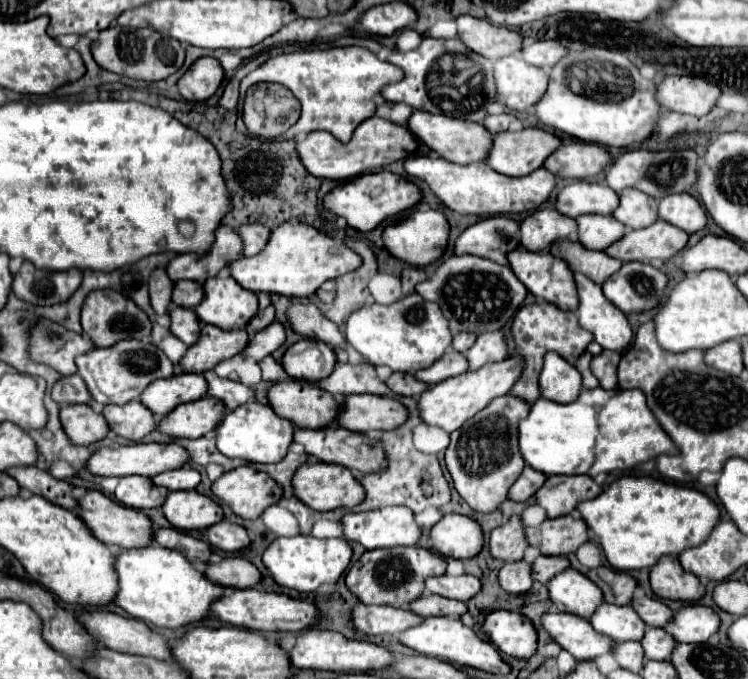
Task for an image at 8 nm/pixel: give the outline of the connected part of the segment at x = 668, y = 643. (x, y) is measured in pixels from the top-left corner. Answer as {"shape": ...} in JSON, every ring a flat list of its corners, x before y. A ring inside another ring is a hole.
{"shape":[[646,628,640,644,644,648,646,658,668,660,672,648,676,646,676,640,672,640,672,636,668,636,668,632,664,632,664,628]]}

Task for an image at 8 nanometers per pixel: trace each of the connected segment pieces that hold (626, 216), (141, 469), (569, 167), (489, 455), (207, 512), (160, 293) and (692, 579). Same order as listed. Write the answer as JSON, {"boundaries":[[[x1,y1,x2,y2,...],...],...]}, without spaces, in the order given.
{"boundaries":[[[624,188,620,192,620,204,612,212,612,218,622,222,628,230,640,230,658,220,656,200,636,188]],[[128,444,128,446,102,446,98,448,86,462,88,472,96,476,128,476,128,474,140,474,140,476,156,476,156,472,166,472,172,468,182,466,188,462,188,456,184,456,184,450,178,444]],[[564,140,546,160,544,166,558,178,586,178,600,174,610,162,610,154,596,144]],[[506,394,494,398,484,410,464,422,462,428,452,432,452,442,446,450,446,468,452,476,454,488,478,512,492,512,506,498,508,488,514,484,524,468,524,458,516,448,516,424,528,414,530,404,518,396]],[[196,490,168,492,162,514,178,530,204,530,222,520,222,508]],[[156,268,150,274,150,304,156,314,168,312,168,304,172,298,172,280,168,280,164,268]],[[662,556,650,568,650,586,658,598,694,602,704,596,704,586,692,572,686,572,676,556]]]}

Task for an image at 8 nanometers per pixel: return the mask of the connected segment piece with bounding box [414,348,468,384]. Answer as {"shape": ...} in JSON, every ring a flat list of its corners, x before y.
{"shape":[[448,348,442,358,438,358,432,366,418,370,414,376,420,382,426,382,426,384,438,384,438,382,442,382,446,378,464,374,466,368,468,368,468,362,464,360,464,354,458,354,452,348]]}

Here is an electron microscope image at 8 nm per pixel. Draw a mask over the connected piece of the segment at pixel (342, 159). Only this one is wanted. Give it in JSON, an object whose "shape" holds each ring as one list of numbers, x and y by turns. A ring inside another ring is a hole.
{"shape":[[372,116,364,120,354,130,354,136,348,144,342,144,328,132,310,132,306,138,302,138,302,142,296,144,296,152,306,172,316,178,328,178,328,180,346,180,358,174,380,170,390,162,402,160,404,156,412,156,416,148,418,148,418,140,412,138,412,132,408,132,406,126,398,126,380,116]]}

